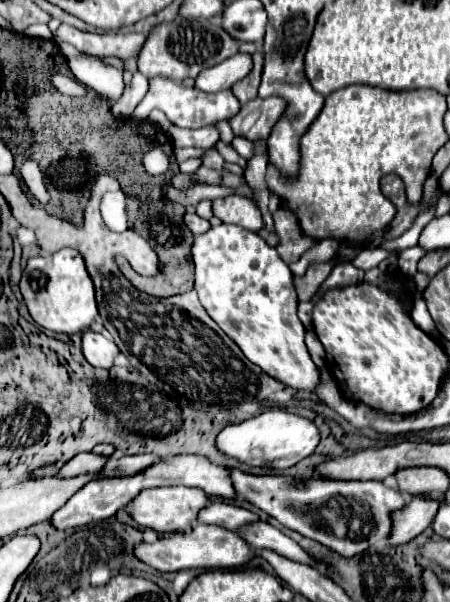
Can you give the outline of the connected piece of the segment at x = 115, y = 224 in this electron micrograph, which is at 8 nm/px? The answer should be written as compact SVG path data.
M106 192L100 200L100 214L104 218L104 224L114 230L122 232L128 228L128 218L126 218L126 202L122 192Z

